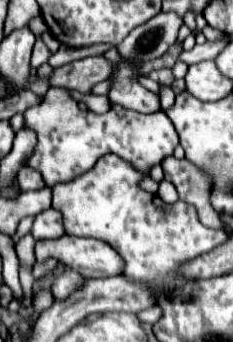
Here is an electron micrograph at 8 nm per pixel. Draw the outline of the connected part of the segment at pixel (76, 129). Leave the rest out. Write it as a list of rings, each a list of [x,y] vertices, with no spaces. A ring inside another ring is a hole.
[[[50,87],[50,91],[44,95],[44,103],[30,107],[24,113],[24,129],[34,131],[38,139],[26,165],[42,175],[46,187],[76,179],[92,169],[104,153],[114,153],[130,163],[136,171],[148,173],[154,165],[162,163],[162,159],[170,157],[178,145],[178,133],[162,111],[142,115],[122,105],[110,105],[106,113],[82,111],[66,89],[56,87]]]

